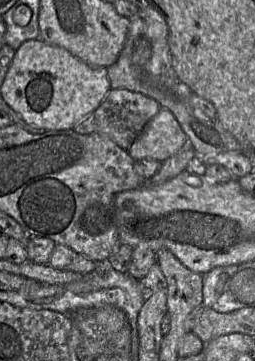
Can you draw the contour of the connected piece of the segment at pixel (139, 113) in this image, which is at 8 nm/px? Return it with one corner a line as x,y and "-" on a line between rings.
111,89
99,107
73,128
79,134
101,133
128,150
146,124
159,112
160,104
151,97
127,89

